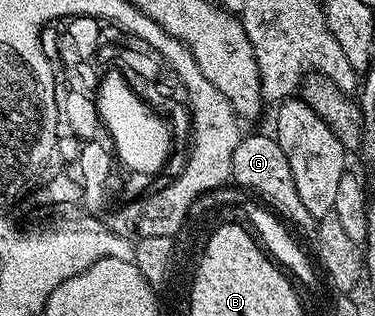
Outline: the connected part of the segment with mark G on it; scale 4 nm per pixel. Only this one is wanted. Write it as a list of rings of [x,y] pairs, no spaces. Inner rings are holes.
[[[244,134],[243,140],[233,149],[233,169],[231,179],[239,182],[247,191],[252,191],[256,200],[262,201],[271,211],[286,221],[294,230],[307,237],[314,236],[317,221],[309,209],[305,209],[297,185],[293,183],[293,169],[289,169],[289,157],[281,153],[281,145],[270,134]],[[264,199],[264,200],[261,200]]]

